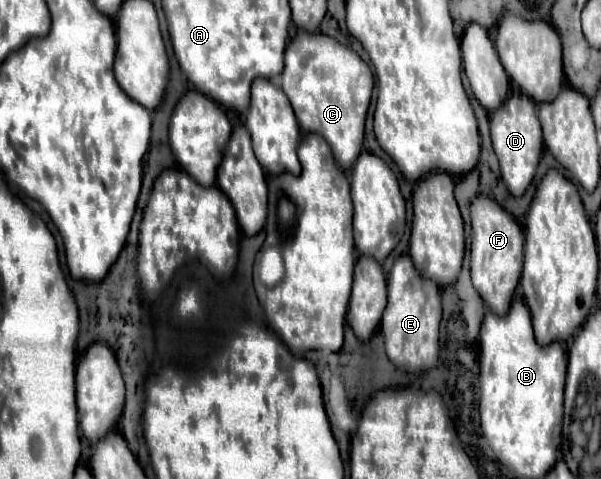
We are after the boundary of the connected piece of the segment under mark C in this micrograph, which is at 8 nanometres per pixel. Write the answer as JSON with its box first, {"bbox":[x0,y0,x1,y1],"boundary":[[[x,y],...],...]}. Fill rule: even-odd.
{"bbox":[281,30,373,170],"boundary":[[[299,30],[285,50],[281,88],[295,110],[297,122],[303,132],[321,134],[329,142],[343,170],[349,170],[361,152],[365,118],[373,92],[371,76],[371,68],[353,50],[325,34],[307,34]]]}

